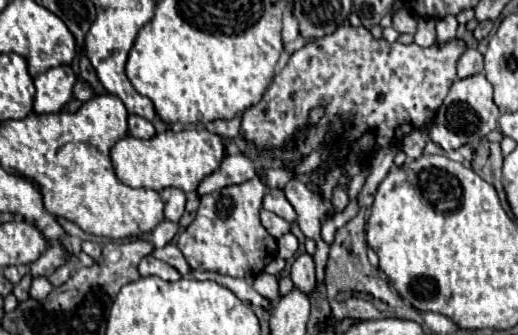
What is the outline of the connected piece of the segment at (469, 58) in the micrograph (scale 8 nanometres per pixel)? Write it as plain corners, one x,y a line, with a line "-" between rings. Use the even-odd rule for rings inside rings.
466,50
458,64
456,64
456,72
458,72
458,78
468,78
472,74
478,74
478,72
484,72
484,62
482,62
482,54
478,50

